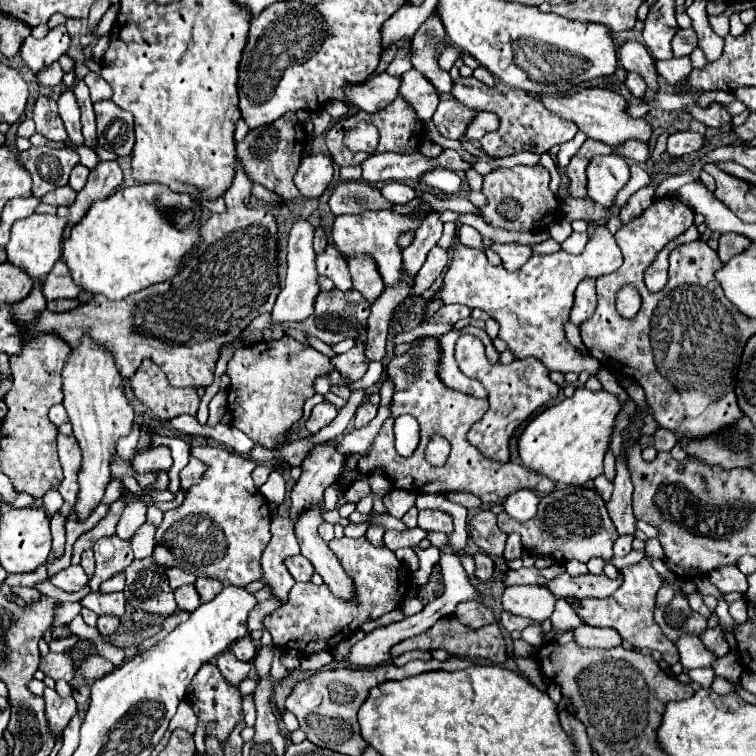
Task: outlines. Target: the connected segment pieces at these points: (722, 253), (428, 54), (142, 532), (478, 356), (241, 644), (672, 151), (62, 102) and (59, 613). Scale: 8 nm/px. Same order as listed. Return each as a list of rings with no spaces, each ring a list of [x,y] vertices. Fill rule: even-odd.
[[[722,234],[720,236],[720,246],[718,246],[718,256],[722,264],[726,264],[730,258],[742,254],[752,242],[740,234]]]
[[[430,16],[414,34],[412,38],[412,48],[410,48],[410,62],[412,66],[422,72],[440,94],[450,92],[450,74],[444,72],[438,66],[438,56],[444,52],[444,46],[450,44],[444,28],[442,28],[442,20],[438,20],[438,16]],[[436,40],[442,46],[436,46]]]
[[[144,522],[144,524],[138,528],[138,532],[132,536],[130,544],[132,544],[132,550],[134,550],[134,556],[136,556],[136,558],[152,556],[154,546],[156,546],[154,532],[156,532],[156,526],[150,524],[150,522]]]
[[[462,336],[456,344],[456,360],[460,370],[478,382],[482,382],[488,388],[488,400],[490,408],[488,412],[472,424],[466,438],[472,446],[476,446],[486,458],[494,458],[496,462],[508,462],[510,460],[510,438],[514,430],[540,406],[552,402],[558,396],[558,385],[549,377],[549,370],[542,366],[536,358],[524,358],[514,360],[512,364],[492,364],[488,362],[484,354],[484,344],[476,336]]]
[[[244,636],[242,640],[236,640],[236,642],[232,644],[232,652],[236,654],[238,660],[250,662],[250,660],[256,656],[258,646],[256,646],[256,642],[254,642],[250,636]]]
[[[676,132],[668,138],[668,148],[666,152],[670,156],[684,156],[684,154],[692,154],[698,152],[702,146],[706,144],[706,138],[696,134],[696,132]]]
[[[66,90],[60,94],[58,98],[58,108],[60,108],[60,118],[64,122],[64,128],[68,132],[68,140],[74,144],[74,148],[82,146],[82,132],[80,132],[80,112],[78,112],[78,104],[74,100],[74,92]]]
[[[79,602],[57,604],[55,609],[54,627],[69,624],[78,614],[82,606]]]

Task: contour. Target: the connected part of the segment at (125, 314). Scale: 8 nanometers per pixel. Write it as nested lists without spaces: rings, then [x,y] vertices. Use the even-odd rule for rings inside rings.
[[[236,168],[232,186],[224,192],[226,210],[222,214],[212,214],[202,224],[202,244],[198,246],[198,252],[190,258],[192,264],[188,264],[174,280],[166,280],[162,284],[144,288],[142,292],[130,294],[120,302],[110,302],[106,300],[106,296],[96,294],[86,304],[80,304],[70,312],[56,314],[44,310],[38,316],[38,320],[30,326],[30,332],[32,334],[54,332],[58,336],[64,336],[64,340],[72,348],[76,348],[82,334],[88,332],[98,344],[114,352],[118,368],[126,378],[130,378],[138,370],[144,358],[150,358],[162,368],[172,386],[196,386],[196,388],[210,386],[214,382],[214,366],[218,362],[218,352],[222,350],[222,346],[238,338],[240,332],[256,316],[270,312],[280,292],[278,258],[276,258],[278,256],[276,218],[266,210],[252,210],[242,202],[242,198],[250,196],[250,188],[252,182],[246,180],[242,168]]]

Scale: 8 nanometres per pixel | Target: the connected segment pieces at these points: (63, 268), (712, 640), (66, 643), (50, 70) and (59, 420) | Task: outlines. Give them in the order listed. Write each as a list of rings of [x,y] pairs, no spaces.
[[[58,260],[58,264],[54,264],[52,272],[42,280],[42,292],[48,300],[76,298],[80,294],[80,290],[82,288],[72,280],[72,274],[62,260]]]
[[[718,626],[716,628],[708,628],[706,632],[702,632],[700,640],[716,656],[726,656],[728,654],[728,642],[724,640],[724,634],[722,634],[722,630]]]
[[[68,637],[64,639],[52,639],[52,641],[49,644],[50,651],[55,653],[61,653],[64,652],[66,649],[68,649],[71,646],[74,646],[78,640],[79,637]]]
[[[54,62],[54,64],[48,66],[48,68],[44,68],[44,70],[38,74],[38,82],[40,82],[42,86],[50,86],[50,88],[62,84],[62,78],[64,78],[64,70],[60,68],[58,62]]]
[[[62,404],[52,406],[52,408],[50,408],[50,412],[48,412],[48,418],[50,418],[50,422],[52,422],[54,426],[60,426],[60,424],[68,422],[68,416],[66,416],[66,410],[64,410],[64,406],[62,406]]]

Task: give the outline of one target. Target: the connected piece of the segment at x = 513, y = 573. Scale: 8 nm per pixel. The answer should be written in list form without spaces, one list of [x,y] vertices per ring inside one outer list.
[[[552,564],[550,568],[538,570],[538,568],[520,568],[520,570],[506,570],[504,574],[504,586],[512,584],[546,584],[546,580],[552,580],[556,574],[564,572],[564,564]]]

